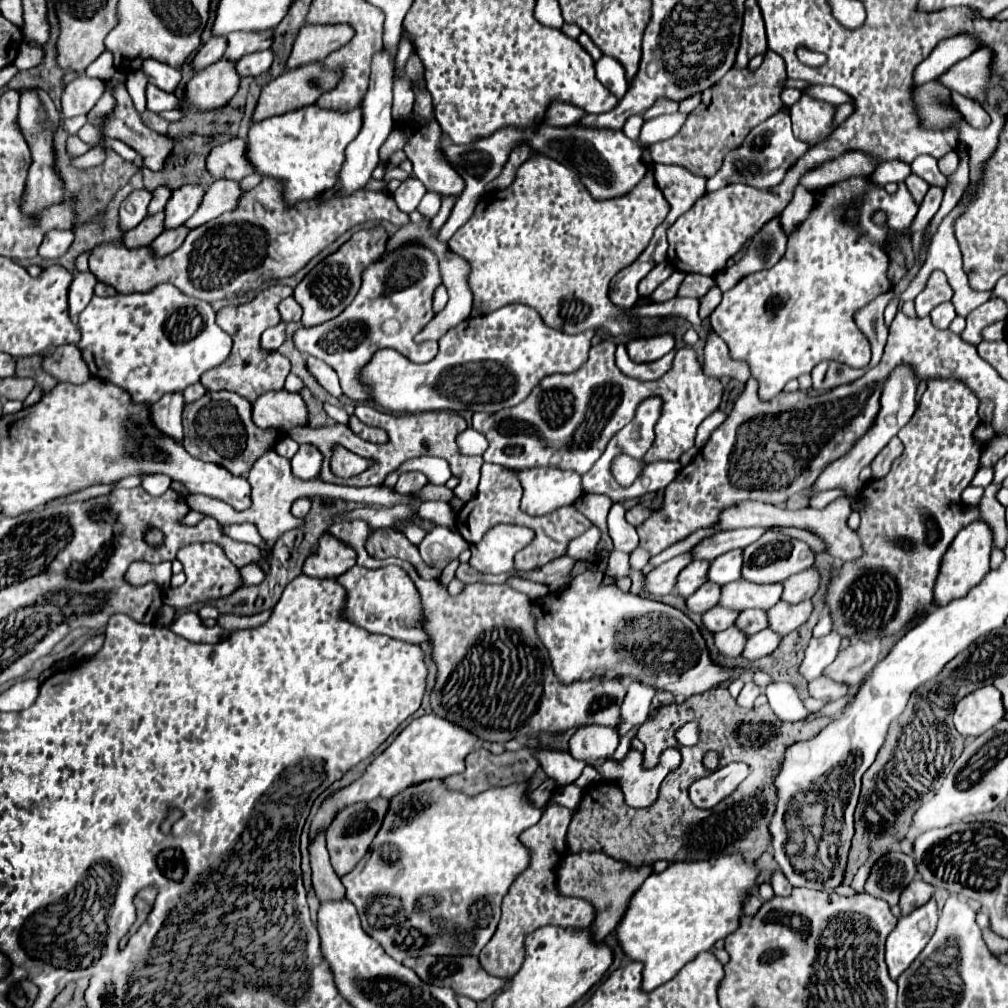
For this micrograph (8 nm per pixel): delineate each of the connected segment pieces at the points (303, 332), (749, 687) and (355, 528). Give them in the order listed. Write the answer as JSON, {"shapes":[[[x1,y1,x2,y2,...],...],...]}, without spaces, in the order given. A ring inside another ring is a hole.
{"shapes":[[[408,242,390,254,384,254,374,264,370,264,364,272,362,288,358,290,352,304,334,320,324,322,322,326,314,326,310,330,300,328,294,334,294,344,302,354,316,356,330,364,338,378,344,396,354,402,370,402,372,394,370,388,364,388,358,380,362,366,370,362,376,350,392,348,402,356,410,358,412,362,430,362,436,352,436,342,416,344,414,336,432,320,432,296,434,290,442,284,442,274,438,268,438,258,432,250,422,244],[388,318,398,318,398,332,386,334,384,322]],[[748,680,746,686,742,688,740,696,738,696,738,704,742,708,752,708,754,706,754,700,756,700,756,696,760,696,760,692,762,692,760,686,756,686,752,680]],[[344,520,334,524,330,534,336,534,336,538,346,540,348,544,354,546,358,552,358,564,364,568,380,568,388,564,396,564,408,572,416,588,420,588,420,596,424,602,424,626,430,634,430,644,434,648,434,660,438,664,438,680,432,690,430,702,432,710,438,716,446,716,452,722,458,722,462,728,474,732,480,736,480,740,490,740,490,742,508,742,516,736,530,736,540,730,550,730,550,732,560,732,568,730,574,726,586,726,586,724,602,724,602,726,618,726,622,722,620,718,620,706,626,696,626,686,622,684,620,678,590,678,590,680,580,680,564,686,562,682,556,680,550,656,542,640,538,638,534,630,534,614,530,610,530,598,526,594,520,594,507,584,466,584,464,590,458,596,450,596,446,586,439,580,422,580,414,566,406,560,398,558,388,558,388,560,378,560,372,558,364,544,368,536,372,534,372,528,364,520]]]}

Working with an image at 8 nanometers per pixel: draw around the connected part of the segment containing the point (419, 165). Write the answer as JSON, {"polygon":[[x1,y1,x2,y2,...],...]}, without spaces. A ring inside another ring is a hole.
{"polygon":[[432,120,428,126,410,136,404,152,414,166,414,176,426,186,426,190,444,196,458,196,464,190,464,180,442,156,440,138,442,128,436,120]]}

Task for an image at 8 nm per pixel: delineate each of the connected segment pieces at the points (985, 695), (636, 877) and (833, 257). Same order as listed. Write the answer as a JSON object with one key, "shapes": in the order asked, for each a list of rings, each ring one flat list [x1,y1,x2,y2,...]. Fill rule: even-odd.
{"shapes":[[[984,686,958,702,954,710,954,726,964,738,976,738,1000,722,1004,714,1002,694,994,686]],[[578,852,578,854,568,854,562,860,558,870,558,884,560,884,560,894,586,898,596,904,596,920,592,924,592,932,594,940,604,940,618,926,618,922,626,914,632,894,642,886,642,882,650,874,652,866,632,868,626,862,606,856,604,852]],[[852,178,840,184,834,184,826,190,816,192,816,208,810,218,796,228,796,232,788,238,788,250,784,258,772,266,770,270,762,270,758,274,750,274,740,280,732,290,724,292,722,302,710,314,710,324,714,332,728,344,734,360,744,360,752,368,752,376,760,382,760,398,770,400,778,392,782,392,784,384,802,374,810,374,816,364,822,360,836,360,850,368,866,368,870,362,870,342,860,332,854,322,854,312,866,306,878,294,890,290,890,280,886,278,888,254,882,244,886,234,892,230,904,230,912,224,916,216,916,202,910,198,906,186,898,186,898,194,888,194,882,188,870,186,868,178],[862,196,862,208,858,218,858,228,848,226,842,220,844,204],[874,212,884,212,886,222,874,224]]]}

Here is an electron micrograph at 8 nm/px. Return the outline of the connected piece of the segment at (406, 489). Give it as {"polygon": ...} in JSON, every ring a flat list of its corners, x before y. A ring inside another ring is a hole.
{"polygon":[[406,472,400,476,400,480,396,484,396,492,398,494,414,494,426,484,428,484,428,480,422,472]]}

